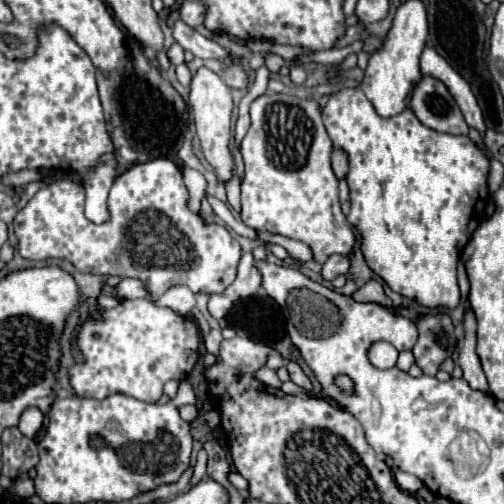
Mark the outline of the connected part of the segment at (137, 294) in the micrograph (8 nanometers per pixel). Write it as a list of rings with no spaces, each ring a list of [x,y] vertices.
[[[138,282],[138,284],[118,284],[116,290],[124,298],[144,298],[144,294],[148,296],[148,292],[146,292],[142,282]]]

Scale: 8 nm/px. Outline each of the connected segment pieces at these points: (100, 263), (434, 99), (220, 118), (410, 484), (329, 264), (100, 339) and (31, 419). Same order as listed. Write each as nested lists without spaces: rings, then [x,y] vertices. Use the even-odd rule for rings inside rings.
[[[156,158],[152,162],[144,162],[144,164],[134,164],[130,170],[126,170],[124,174],[120,174],[114,184],[112,184],[112,190],[110,190],[110,220],[106,224],[92,224],[90,220],[86,220],[84,216],[84,188],[78,184],[78,182],[72,182],[72,180],[56,180],[52,182],[50,186],[42,188],[40,192],[36,192],[36,196],[16,214],[14,218],[14,230],[16,230],[16,236],[20,238],[20,254],[28,260],[46,260],[46,258],[66,258],[70,260],[80,272],[96,272],[96,274],[116,274],[116,276],[128,276],[128,278],[140,278],[146,282],[150,294],[152,294],[152,288],[163,288],[163,293],[170,288],[170,286],[176,286],[176,284],[184,284],[184,280],[190,280],[190,284],[202,284],[200,280],[218,280],[218,284],[232,284],[234,278],[236,278],[236,268],[238,268],[238,262],[240,262],[240,256],[242,256],[242,248],[240,244],[230,236],[230,232],[224,228],[224,226],[216,226],[216,224],[210,224],[206,222],[204,214],[194,214],[190,210],[190,194],[188,194],[188,188],[182,180],[182,170],[176,162],[172,162],[170,158]]]
[[[424,76],[414,86],[408,108],[422,124],[432,130],[448,134],[468,134],[468,124],[464,122],[464,116],[456,106],[452,94],[440,80],[432,76]]]
[[[200,68],[192,76],[190,84],[190,100],[188,104],[192,106],[192,116],[196,122],[196,132],[202,144],[202,152],[206,160],[214,166],[216,176],[220,182],[226,182],[232,176],[234,168],[234,158],[232,152],[226,148],[230,140],[230,116],[232,116],[232,90],[226,86],[222,76],[218,72],[212,72],[208,68]]]
[[[396,470],[396,472],[394,472],[394,478],[396,478],[398,486],[400,486],[402,490],[406,490],[406,492],[418,492],[420,488],[424,488],[422,480],[416,478],[414,474],[406,474],[406,472],[402,472],[402,470]]]
[[[332,254],[332,256],[324,262],[324,266],[322,266],[322,276],[324,276],[326,280],[332,280],[332,278],[336,278],[336,276],[340,276],[340,274],[346,274],[348,268],[350,268],[350,258],[348,258],[348,256]]]
[[[122,300],[112,310],[98,310],[92,314],[78,332],[78,348],[84,354],[86,362],[76,364],[70,370],[70,384],[82,398],[104,400],[114,394],[126,394],[136,400],[154,404],[162,396],[162,386],[168,380],[184,380],[198,360],[200,330],[194,320],[180,316],[168,308],[158,308],[150,300]]]
[[[28,408],[22,418],[20,418],[20,424],[18,424],[18,430],[28,436],[28,438],[34,438],[36,432],[42,428],[42,422],[44,422],[44,414],[38,410],[38,408]]]

